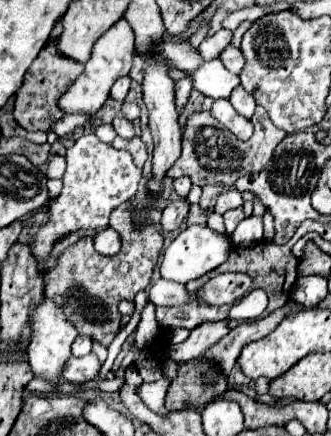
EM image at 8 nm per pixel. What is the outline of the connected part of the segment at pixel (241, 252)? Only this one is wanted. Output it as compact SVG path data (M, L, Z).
M300 226L296 230L294 236L284 246L276 246L272 242L260 242L252 248L240 248L240 246L232 246L230 248L230 256L228 260L218 266L216 270L212 270L214 276L218 274L224 274L224 272L242 272L242 274L248 274L252 278L252 288L262 288L266 294L268 294L268 308L264 312L264 316L270 316L276 308L280 308L282 304L286 304L286 300L290 300L290 292L294 283L296 282L296 268L298 268L298 260L292 256L290 248L303 237L298 234Z

